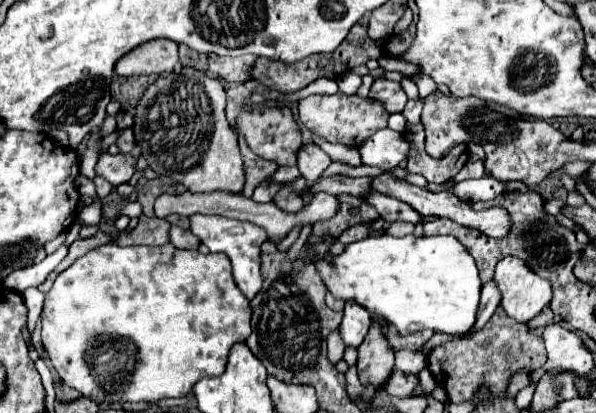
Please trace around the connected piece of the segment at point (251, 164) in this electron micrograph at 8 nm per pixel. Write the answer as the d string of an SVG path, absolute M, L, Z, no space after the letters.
M239 138L239 146L241 146L241 156L243 156L243 164L245 164L245 176L247 176L247 182L245 182L245 196L251 198L253 190L263 184L269 176L275 174L277 170L277 164L275 162L269 162L257 154L253 154L249 150L249 146L245 144L245 138Z

